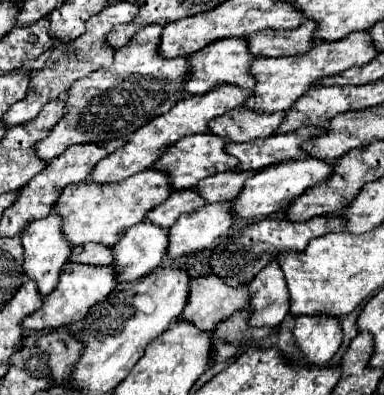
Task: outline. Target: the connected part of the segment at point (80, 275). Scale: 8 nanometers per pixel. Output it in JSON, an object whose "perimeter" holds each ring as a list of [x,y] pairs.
{"perimeter":[[[67,262],[61,270],[59,284],[49,296],[43,298],[43,306],[33,314],[29,314],[27,318],[23,318],[23,328],[39,332],[39,330],[51,330],[51,328],[77,322],[89,312],[93,304],[105,300],[115,286],[117,282],[115,282],[115,276],[111,274],[111,266],[87,266],[87,264]]]}

